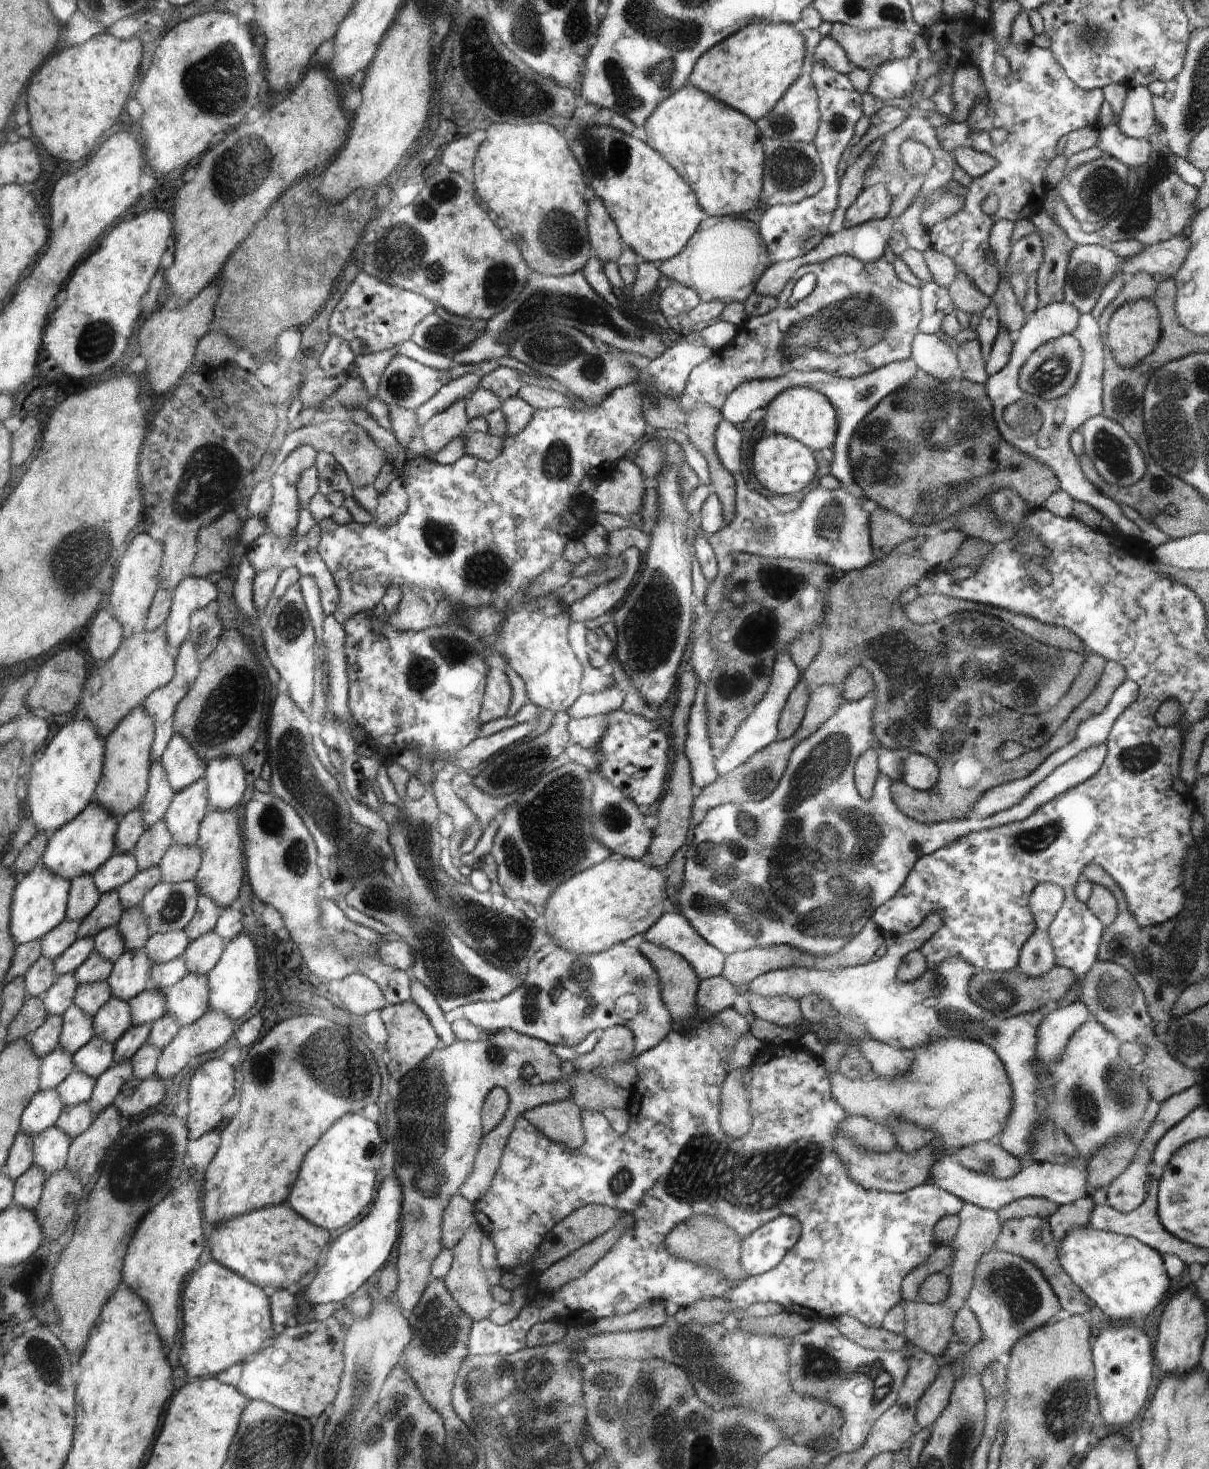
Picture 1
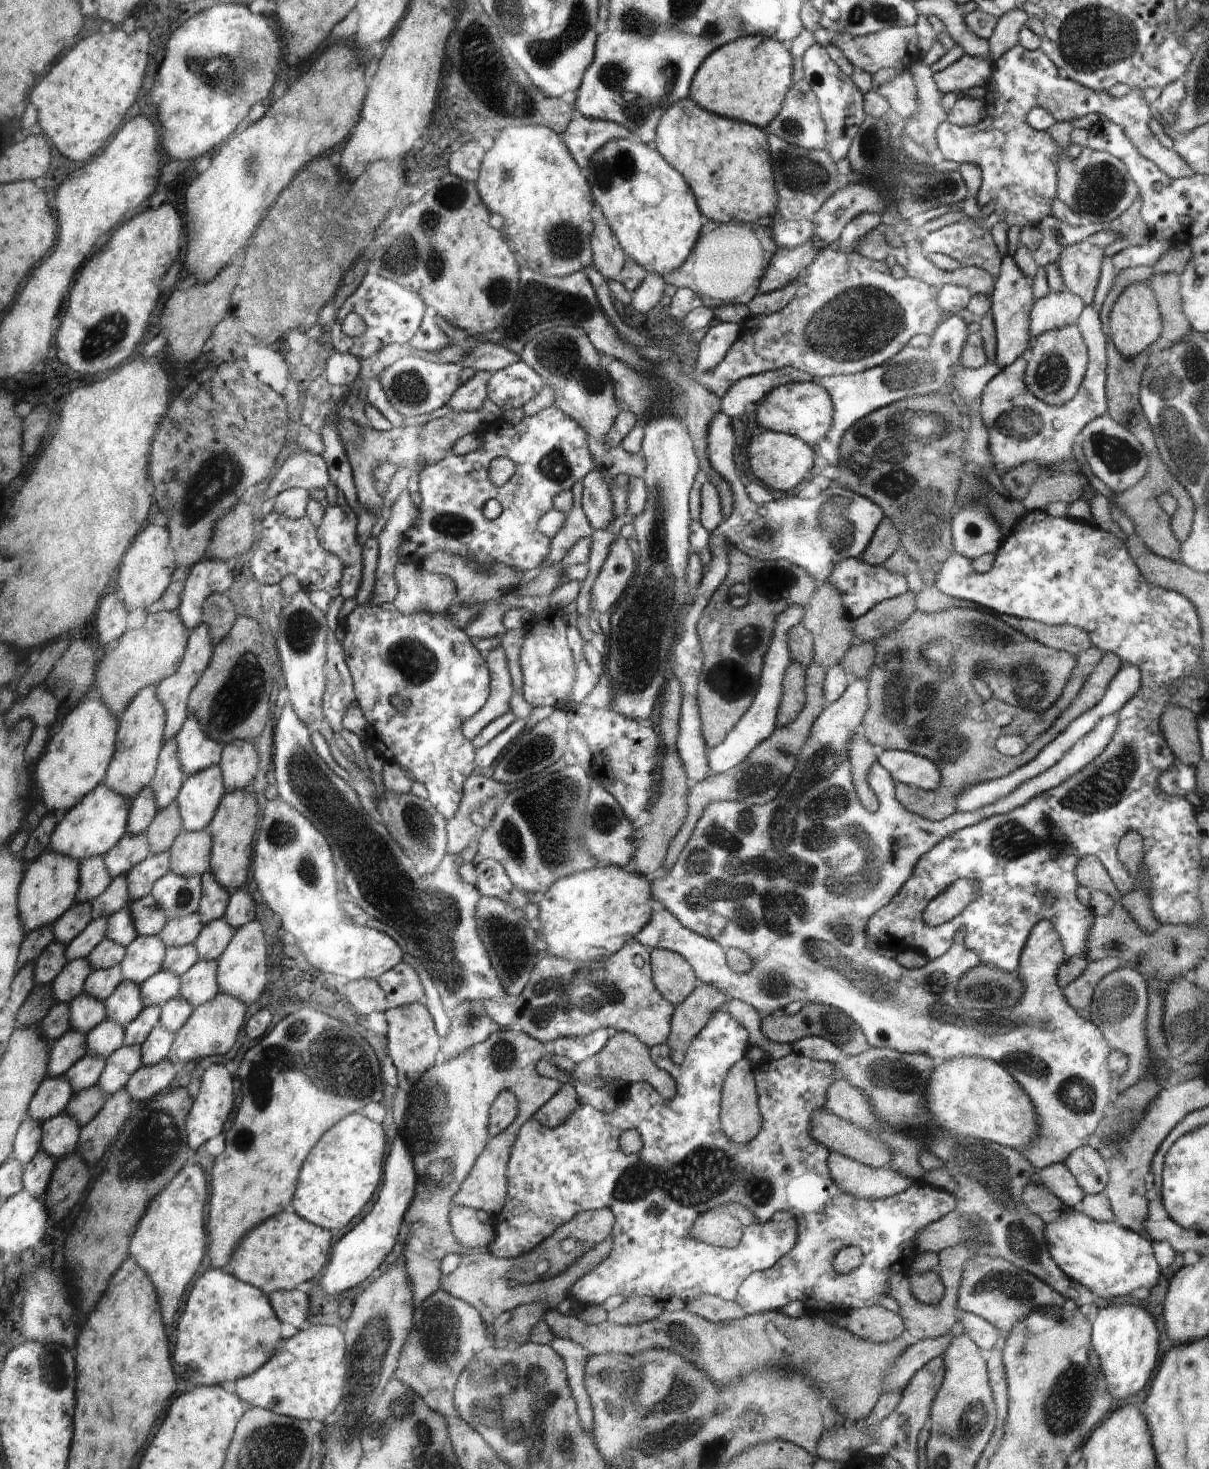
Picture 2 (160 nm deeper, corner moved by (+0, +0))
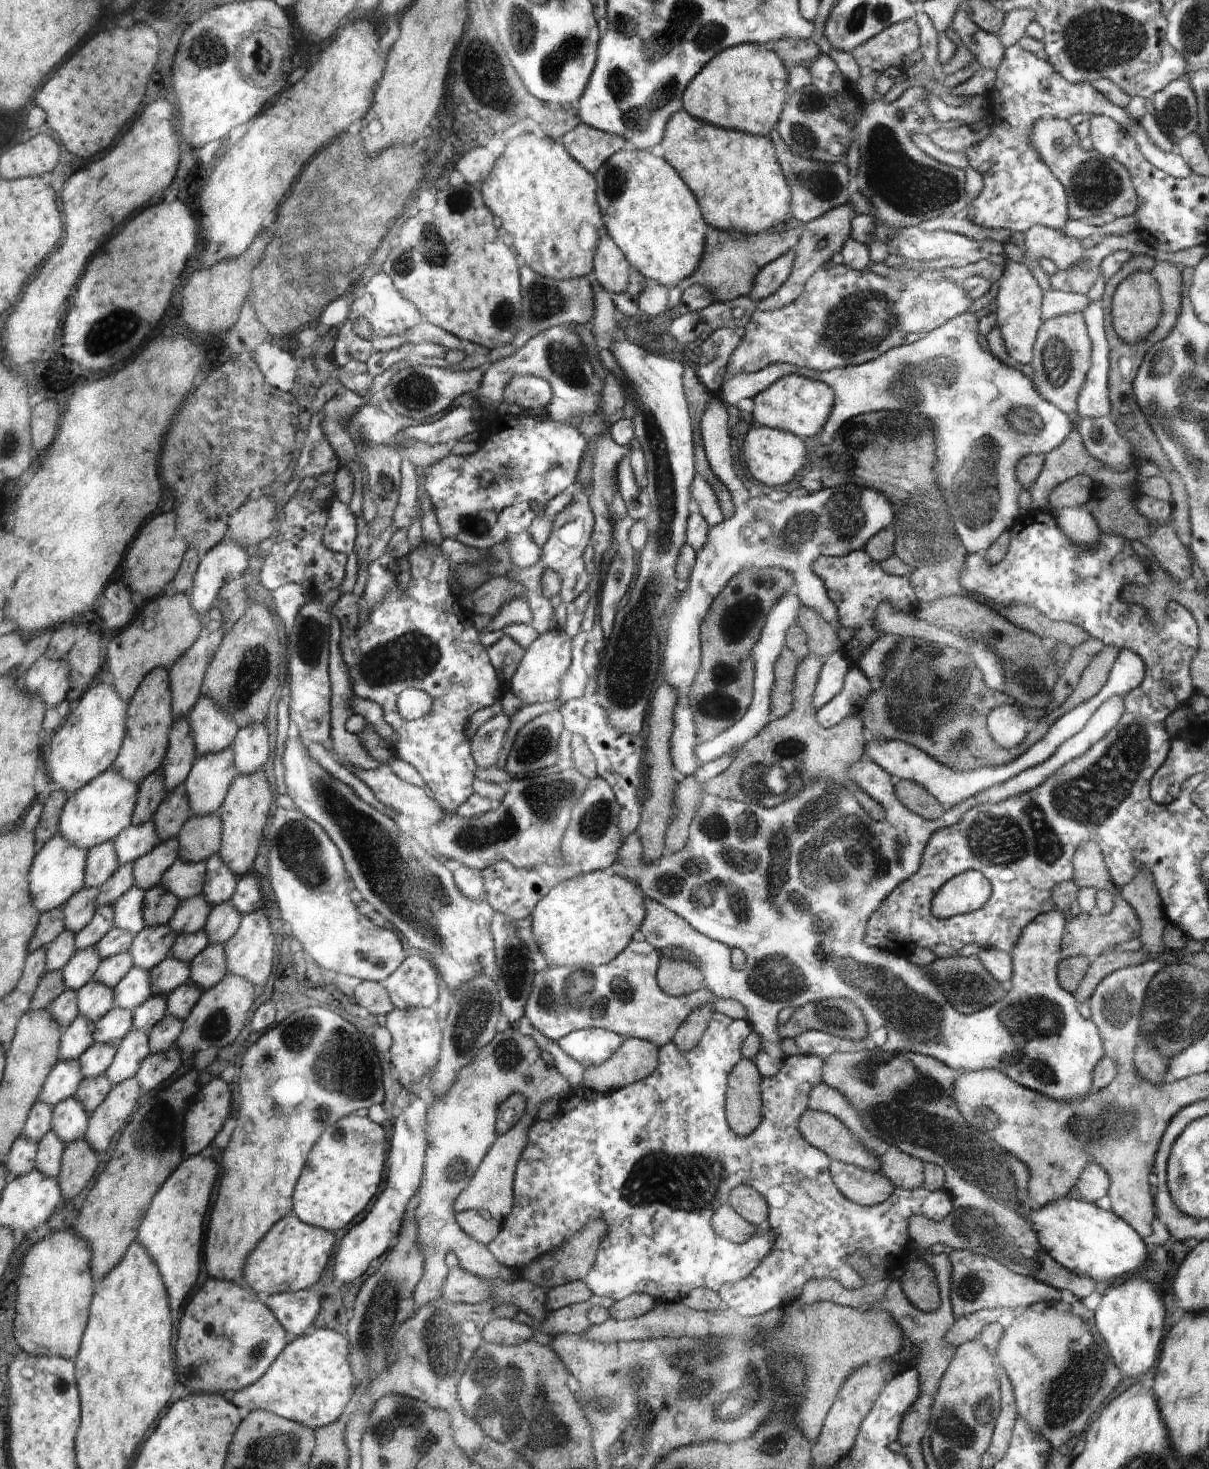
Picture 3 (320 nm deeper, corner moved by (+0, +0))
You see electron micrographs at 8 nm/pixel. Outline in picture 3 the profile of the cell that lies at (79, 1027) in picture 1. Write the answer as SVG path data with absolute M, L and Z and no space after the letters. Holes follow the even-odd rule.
M89 980L79 990L79 1003L81 1014L96 1022L114 1008L114 991L101 982Z

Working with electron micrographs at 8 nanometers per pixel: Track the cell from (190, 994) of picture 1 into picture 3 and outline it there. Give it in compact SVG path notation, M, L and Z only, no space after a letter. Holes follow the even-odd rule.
M209 944L189 963L190 980L204 991L218 984L227 975L225 950L221 944Z

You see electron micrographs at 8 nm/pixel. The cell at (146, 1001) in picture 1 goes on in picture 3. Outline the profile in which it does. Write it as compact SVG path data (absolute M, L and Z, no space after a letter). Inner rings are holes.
M169 954L151 970L153 975L153 988L156 993L170 994L180 985L190 980L189 963L177 959Z

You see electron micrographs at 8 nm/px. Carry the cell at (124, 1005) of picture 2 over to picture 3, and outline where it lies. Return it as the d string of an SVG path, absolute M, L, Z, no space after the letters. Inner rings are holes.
M133 966L113 991L114 1007L133 1011L154 993L151 969Z

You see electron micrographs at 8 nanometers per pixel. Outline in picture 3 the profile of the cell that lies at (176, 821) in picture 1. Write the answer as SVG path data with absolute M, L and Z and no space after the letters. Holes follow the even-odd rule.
M230 746L221 753L197 757L185 780L192 814L217 814L234 780L240 776L234 754L235 750Z

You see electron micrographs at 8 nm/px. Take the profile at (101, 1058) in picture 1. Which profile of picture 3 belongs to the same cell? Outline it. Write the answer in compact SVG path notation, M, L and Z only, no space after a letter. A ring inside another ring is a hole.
M114 1007L94 1023L96 1043L118 1044L131 1031L133 1011Z

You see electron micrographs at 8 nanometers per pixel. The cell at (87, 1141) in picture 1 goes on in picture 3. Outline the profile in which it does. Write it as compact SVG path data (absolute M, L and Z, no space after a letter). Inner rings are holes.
M135 1076L114 1085L102 1104L90 1115L84 1140L93 1149L104 1152L104 1148L108 1148L114 1134L122 1130L126 1118L132 1114L138 1096L140 1096L140 1085Z

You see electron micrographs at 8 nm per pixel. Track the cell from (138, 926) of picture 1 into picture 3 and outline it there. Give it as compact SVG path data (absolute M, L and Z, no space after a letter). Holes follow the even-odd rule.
M160 884L149 888L144 901L143 915L146 925L169 924L179 904L179 898L164 885Z

